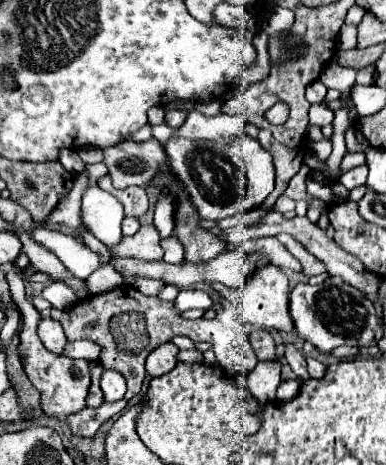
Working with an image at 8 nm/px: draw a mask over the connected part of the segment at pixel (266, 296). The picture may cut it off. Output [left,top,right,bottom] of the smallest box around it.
[210,265,294,331]

